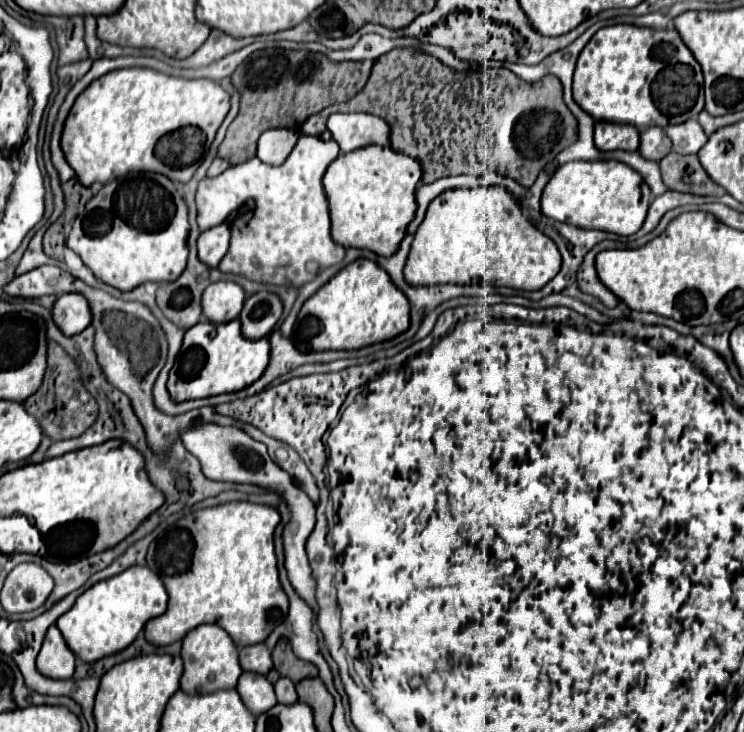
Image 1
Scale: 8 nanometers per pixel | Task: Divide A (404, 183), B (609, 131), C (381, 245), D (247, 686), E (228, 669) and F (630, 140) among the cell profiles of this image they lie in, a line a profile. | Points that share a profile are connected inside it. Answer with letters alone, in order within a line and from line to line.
A C
B F
D
E

